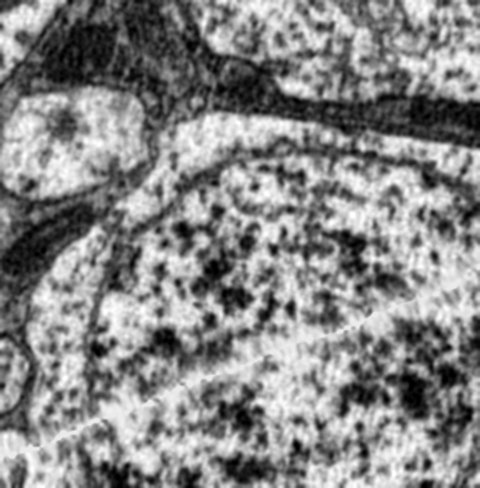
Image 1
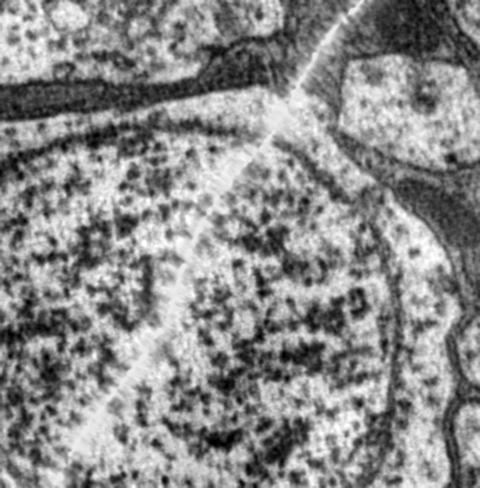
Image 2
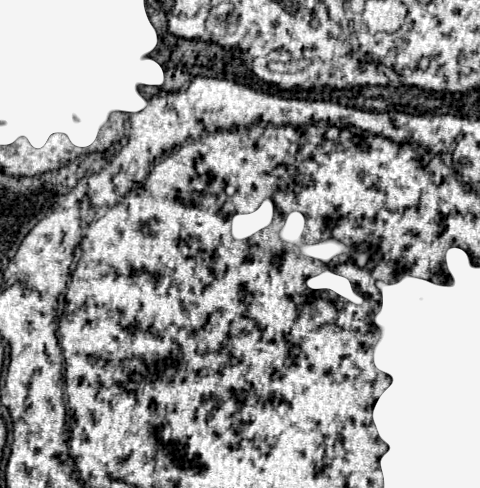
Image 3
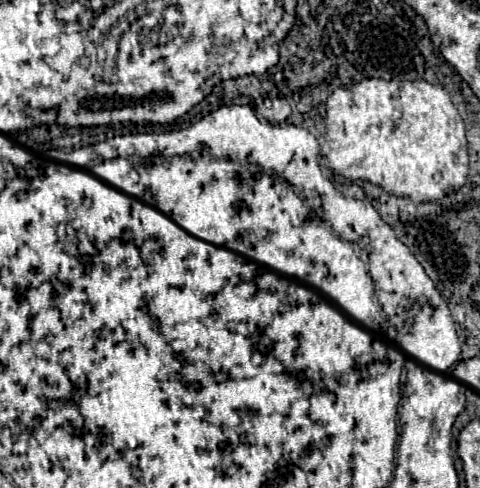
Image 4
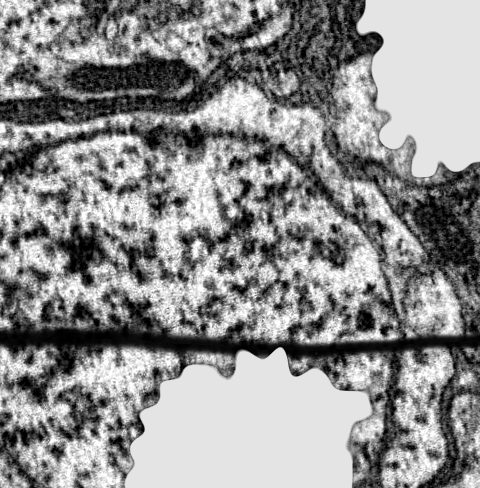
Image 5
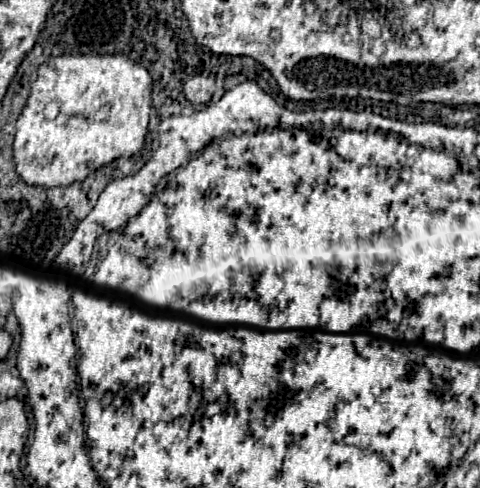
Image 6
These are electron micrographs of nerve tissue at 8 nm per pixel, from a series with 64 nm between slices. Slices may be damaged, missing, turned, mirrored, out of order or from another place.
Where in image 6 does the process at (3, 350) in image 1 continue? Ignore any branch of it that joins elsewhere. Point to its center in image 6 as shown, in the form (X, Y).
(1, 343)

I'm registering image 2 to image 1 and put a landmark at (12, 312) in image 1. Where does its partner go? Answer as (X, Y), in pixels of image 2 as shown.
(471, 285)

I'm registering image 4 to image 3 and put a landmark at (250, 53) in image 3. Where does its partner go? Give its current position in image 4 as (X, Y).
(193, 86)

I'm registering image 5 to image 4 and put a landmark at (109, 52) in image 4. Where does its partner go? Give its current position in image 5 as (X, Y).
(116, 27)

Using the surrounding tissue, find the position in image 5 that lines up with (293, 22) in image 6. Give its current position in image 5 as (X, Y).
(192, 24)

